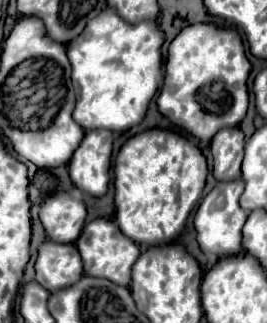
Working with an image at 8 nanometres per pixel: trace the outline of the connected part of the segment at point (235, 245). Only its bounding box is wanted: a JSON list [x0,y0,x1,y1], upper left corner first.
[195,180,247,258]

